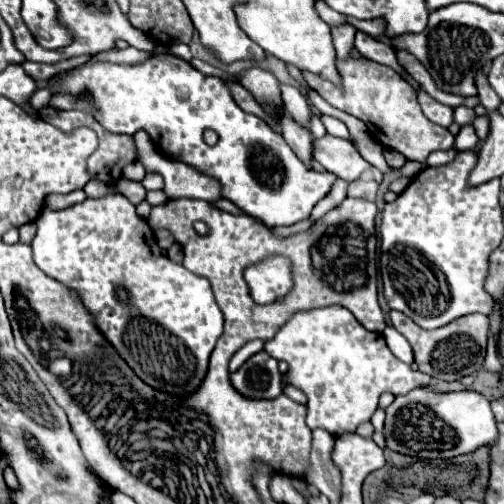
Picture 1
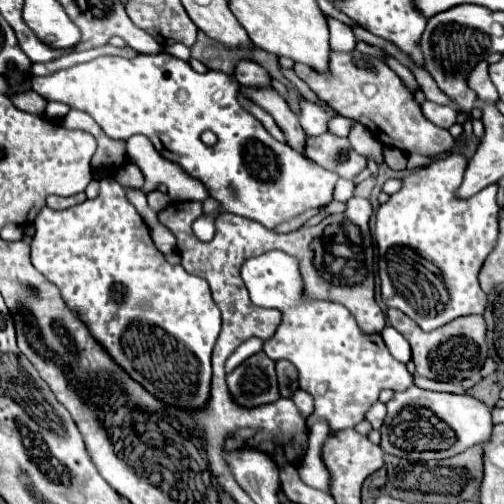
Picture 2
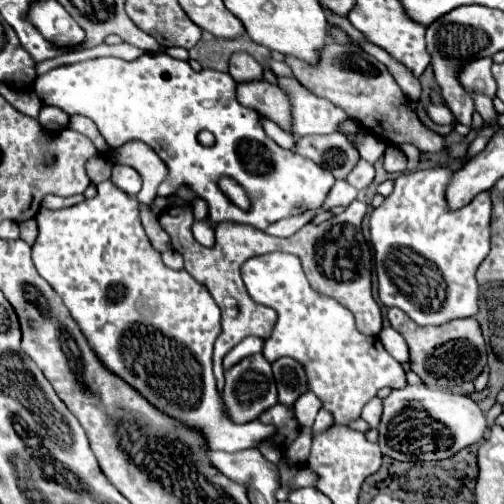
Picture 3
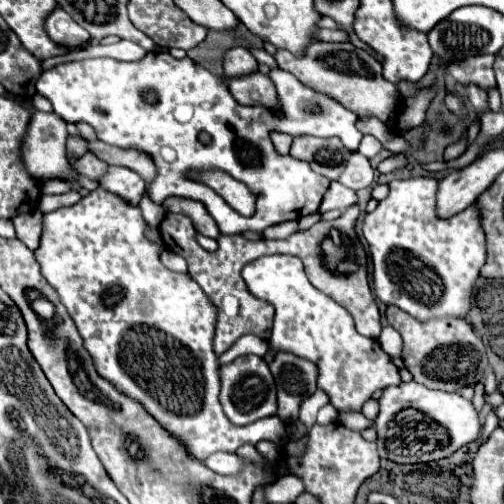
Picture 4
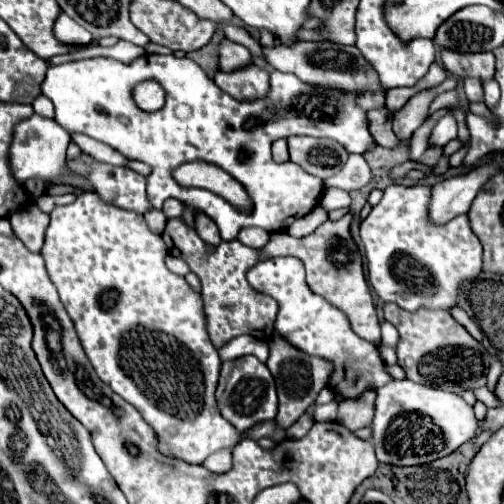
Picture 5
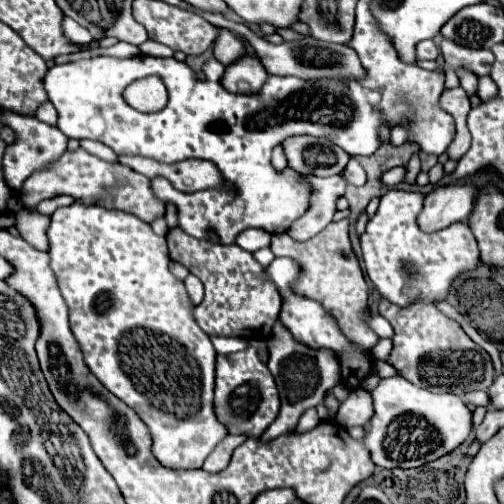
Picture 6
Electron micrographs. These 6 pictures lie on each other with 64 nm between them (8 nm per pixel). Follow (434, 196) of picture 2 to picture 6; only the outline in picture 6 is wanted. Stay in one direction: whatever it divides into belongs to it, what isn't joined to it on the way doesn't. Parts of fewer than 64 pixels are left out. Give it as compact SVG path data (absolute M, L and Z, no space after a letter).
M390 188L382 198L376 214L368 220L360 236L362 254L368 278L382 298L410 306L414 302L436 304L448 298L448 290L456 276L476 270L480 264L480 250L472 230L466 222L450 224L440 232L422 232L416 224L426 194Z

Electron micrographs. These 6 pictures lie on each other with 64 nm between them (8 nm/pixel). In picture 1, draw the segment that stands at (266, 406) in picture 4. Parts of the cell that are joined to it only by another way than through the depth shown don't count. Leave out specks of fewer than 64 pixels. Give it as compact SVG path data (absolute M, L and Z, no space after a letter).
M258 352L232 376L232 386L248 398L276 398L282 394L282 374L278 362L268 352Z

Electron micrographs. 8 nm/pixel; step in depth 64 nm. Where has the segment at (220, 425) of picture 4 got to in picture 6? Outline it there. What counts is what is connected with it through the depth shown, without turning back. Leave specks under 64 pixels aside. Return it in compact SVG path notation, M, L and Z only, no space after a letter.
M74 202L66 208L58 208L52 214L52 222L48 228L48 256L50 256L50 268L56 276L58 288L66 300L68 306L68 314L70 314L70 328L80 344L80 350L84 354L84 360L88 364L88 368L94 372L94 376L112 392L116 394L122 402L126 402L130 408L136 410L136 414L144 420L144 424L150 428L154 446L152 452L154 456L160 460L162 466L166 468L202 468L206 456L216 448L216 444L220 444L220 440L224 440L228 436L228 428L224 428L224 424L220 424L220 420L216 418L214 412L214 378L216 378L216 350L212 348L210 338L206 336L206 332L198 326L196 318L194 318L194 304L188 300L188 292L184 288L184 282L178 280L170 270L168 270L168 248L166 248L166 240L162 236L156 236L150 228L150 224L144 224L144 220L126 214L126 212L116 212L116 210L108 210L104 206L98 204L84 204L84 202Z

